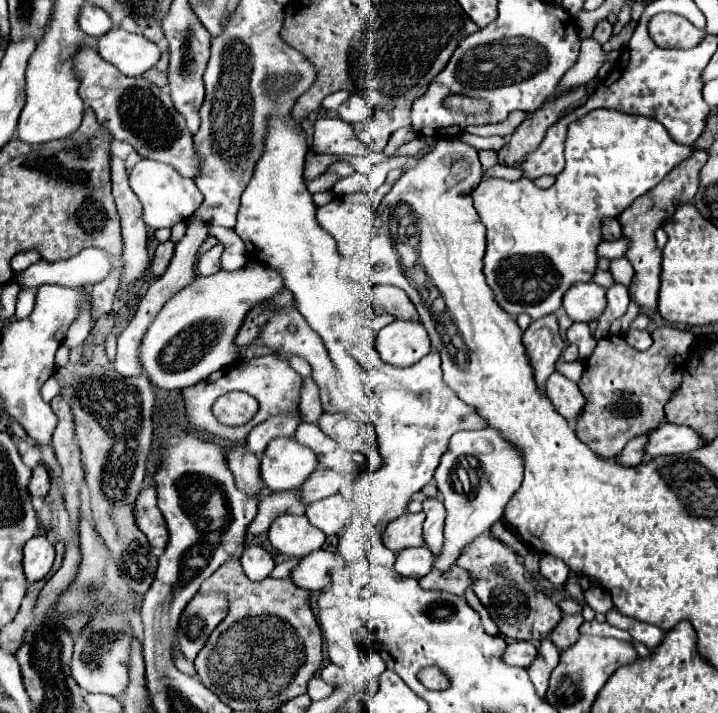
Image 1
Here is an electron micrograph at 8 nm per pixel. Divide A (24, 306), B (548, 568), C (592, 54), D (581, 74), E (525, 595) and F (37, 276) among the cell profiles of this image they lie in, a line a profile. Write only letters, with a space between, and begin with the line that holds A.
A
B
C D
E
F

